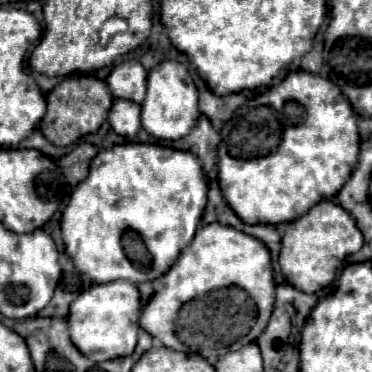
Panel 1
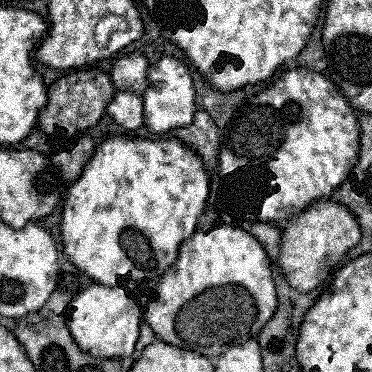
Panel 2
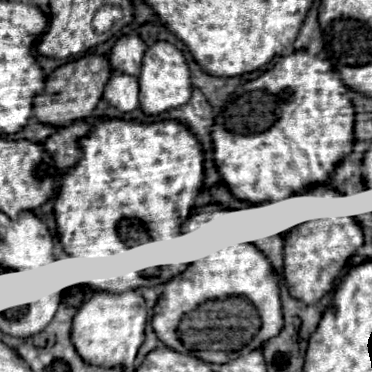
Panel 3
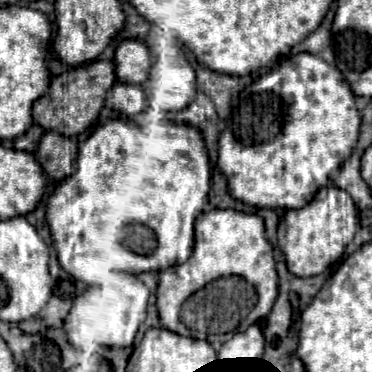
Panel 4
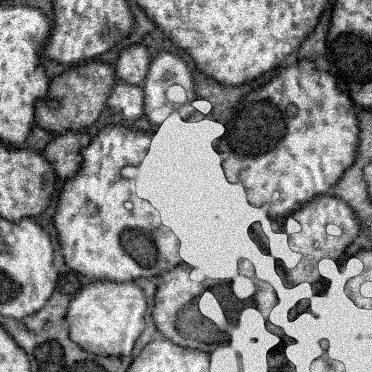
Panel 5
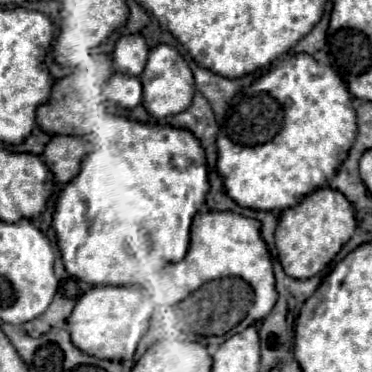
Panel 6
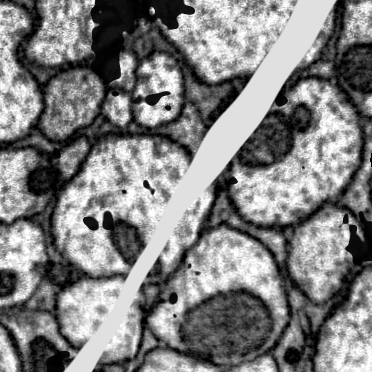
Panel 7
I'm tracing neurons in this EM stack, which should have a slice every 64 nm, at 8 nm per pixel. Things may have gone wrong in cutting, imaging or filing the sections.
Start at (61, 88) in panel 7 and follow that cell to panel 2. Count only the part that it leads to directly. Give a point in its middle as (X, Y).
(76, 103)

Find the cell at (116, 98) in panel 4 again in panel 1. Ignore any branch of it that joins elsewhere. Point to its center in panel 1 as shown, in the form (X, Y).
(125, 115)

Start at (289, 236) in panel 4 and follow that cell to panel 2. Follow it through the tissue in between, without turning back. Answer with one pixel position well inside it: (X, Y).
(312, 244)

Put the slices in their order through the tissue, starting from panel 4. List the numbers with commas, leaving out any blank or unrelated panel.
4, 6, 5, 3, 2, 7, 1

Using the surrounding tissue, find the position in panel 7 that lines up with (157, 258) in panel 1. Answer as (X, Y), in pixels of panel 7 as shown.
(162, 262)

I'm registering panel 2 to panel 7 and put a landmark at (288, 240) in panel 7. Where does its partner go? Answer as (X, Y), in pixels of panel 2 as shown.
(282, 235)

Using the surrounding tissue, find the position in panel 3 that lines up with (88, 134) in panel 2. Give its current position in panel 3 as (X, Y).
(84, 123)

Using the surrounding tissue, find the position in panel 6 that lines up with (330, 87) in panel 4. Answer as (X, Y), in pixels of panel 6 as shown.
(327, 87)

